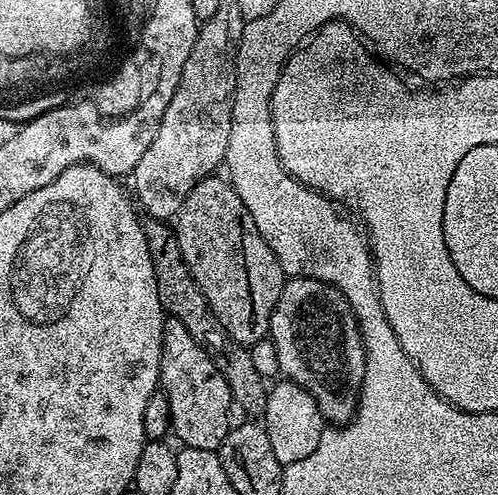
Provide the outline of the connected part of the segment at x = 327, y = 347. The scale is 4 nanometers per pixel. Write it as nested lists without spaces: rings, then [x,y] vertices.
[[[287,278],[277,300],[277,308],[273,308],[269,337],[277,348],[280,375],[311,393],[317,408],[328,423],[346,424],[355,417],[355,407],[359,404],[359,389],[365,380],[367,353],[363,347],[363,333],[359,331],[359,321],[356,320],[349,300],[345,300],[343,293],[321,280]]]

